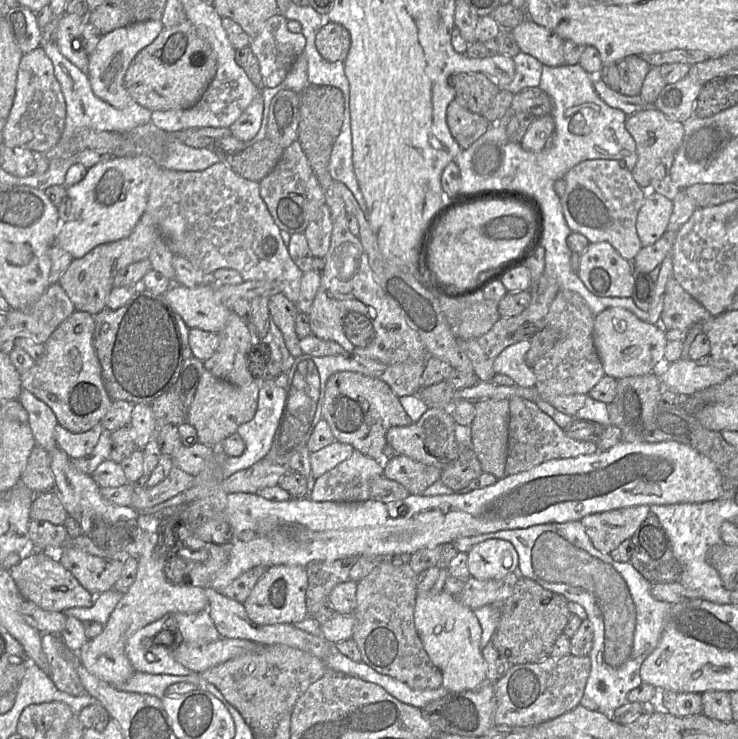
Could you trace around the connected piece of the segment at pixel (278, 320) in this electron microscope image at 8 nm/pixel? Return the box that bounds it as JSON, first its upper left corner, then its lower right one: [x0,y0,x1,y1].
[269,292,303,358]

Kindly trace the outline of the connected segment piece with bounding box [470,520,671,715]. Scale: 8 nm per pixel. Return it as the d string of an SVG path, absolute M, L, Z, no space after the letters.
M579 520L544 523L470 537L473 545L488 539L507 540L514 546L519 558L517 572L520 577L534 580L543 588L563 595L568 601L579 603L586 610L587 618L593 625L593 647L588 655L591 670L583 696L592 699L597 704L598 711L610 715L618 707L628 703L628 693L642 683L641 665L658 645L671 604L652 595L652 583L630 561L617 562L609 554L597 550Z

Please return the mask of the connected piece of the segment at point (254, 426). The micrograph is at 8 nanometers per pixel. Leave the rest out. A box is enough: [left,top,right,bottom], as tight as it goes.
[223,380,286,479]

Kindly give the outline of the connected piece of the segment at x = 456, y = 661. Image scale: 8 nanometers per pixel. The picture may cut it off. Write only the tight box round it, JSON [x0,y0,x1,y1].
[414,591,487,693]

